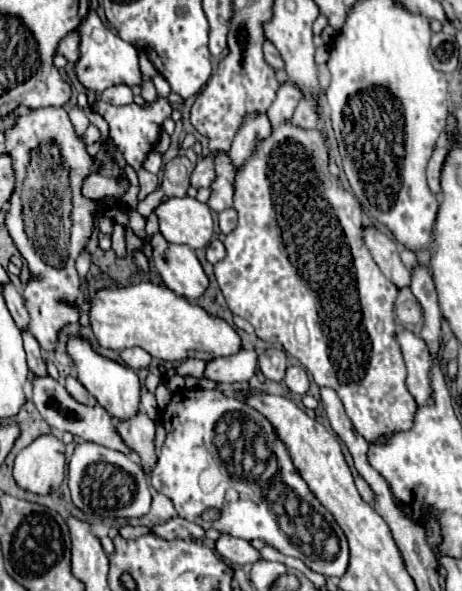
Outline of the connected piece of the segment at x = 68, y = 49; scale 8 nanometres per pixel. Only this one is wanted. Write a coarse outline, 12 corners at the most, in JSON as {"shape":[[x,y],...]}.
{"shape":[[70,32],[58,44],[58,54],[76,62],[80,52],[78,32]]}

